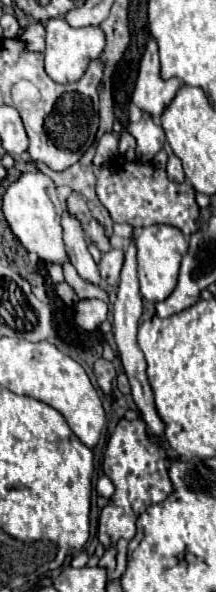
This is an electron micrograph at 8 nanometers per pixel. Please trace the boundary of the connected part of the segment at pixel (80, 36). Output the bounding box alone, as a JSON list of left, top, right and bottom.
[45,18,105,82]

